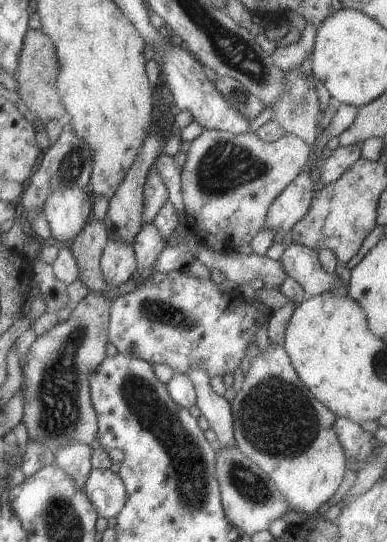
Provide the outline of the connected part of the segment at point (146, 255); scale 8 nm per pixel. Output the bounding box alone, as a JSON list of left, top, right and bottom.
[131,223,166,285]

